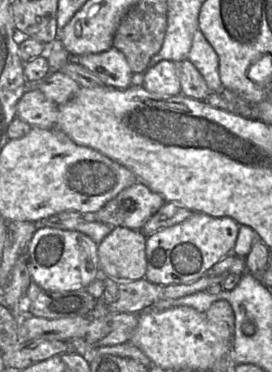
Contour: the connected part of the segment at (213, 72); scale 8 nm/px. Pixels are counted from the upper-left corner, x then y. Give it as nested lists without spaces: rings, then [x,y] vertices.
[[[200,29],[193,36],[188,60],[202,74],[211,92],[222,91],[218,55]]]

